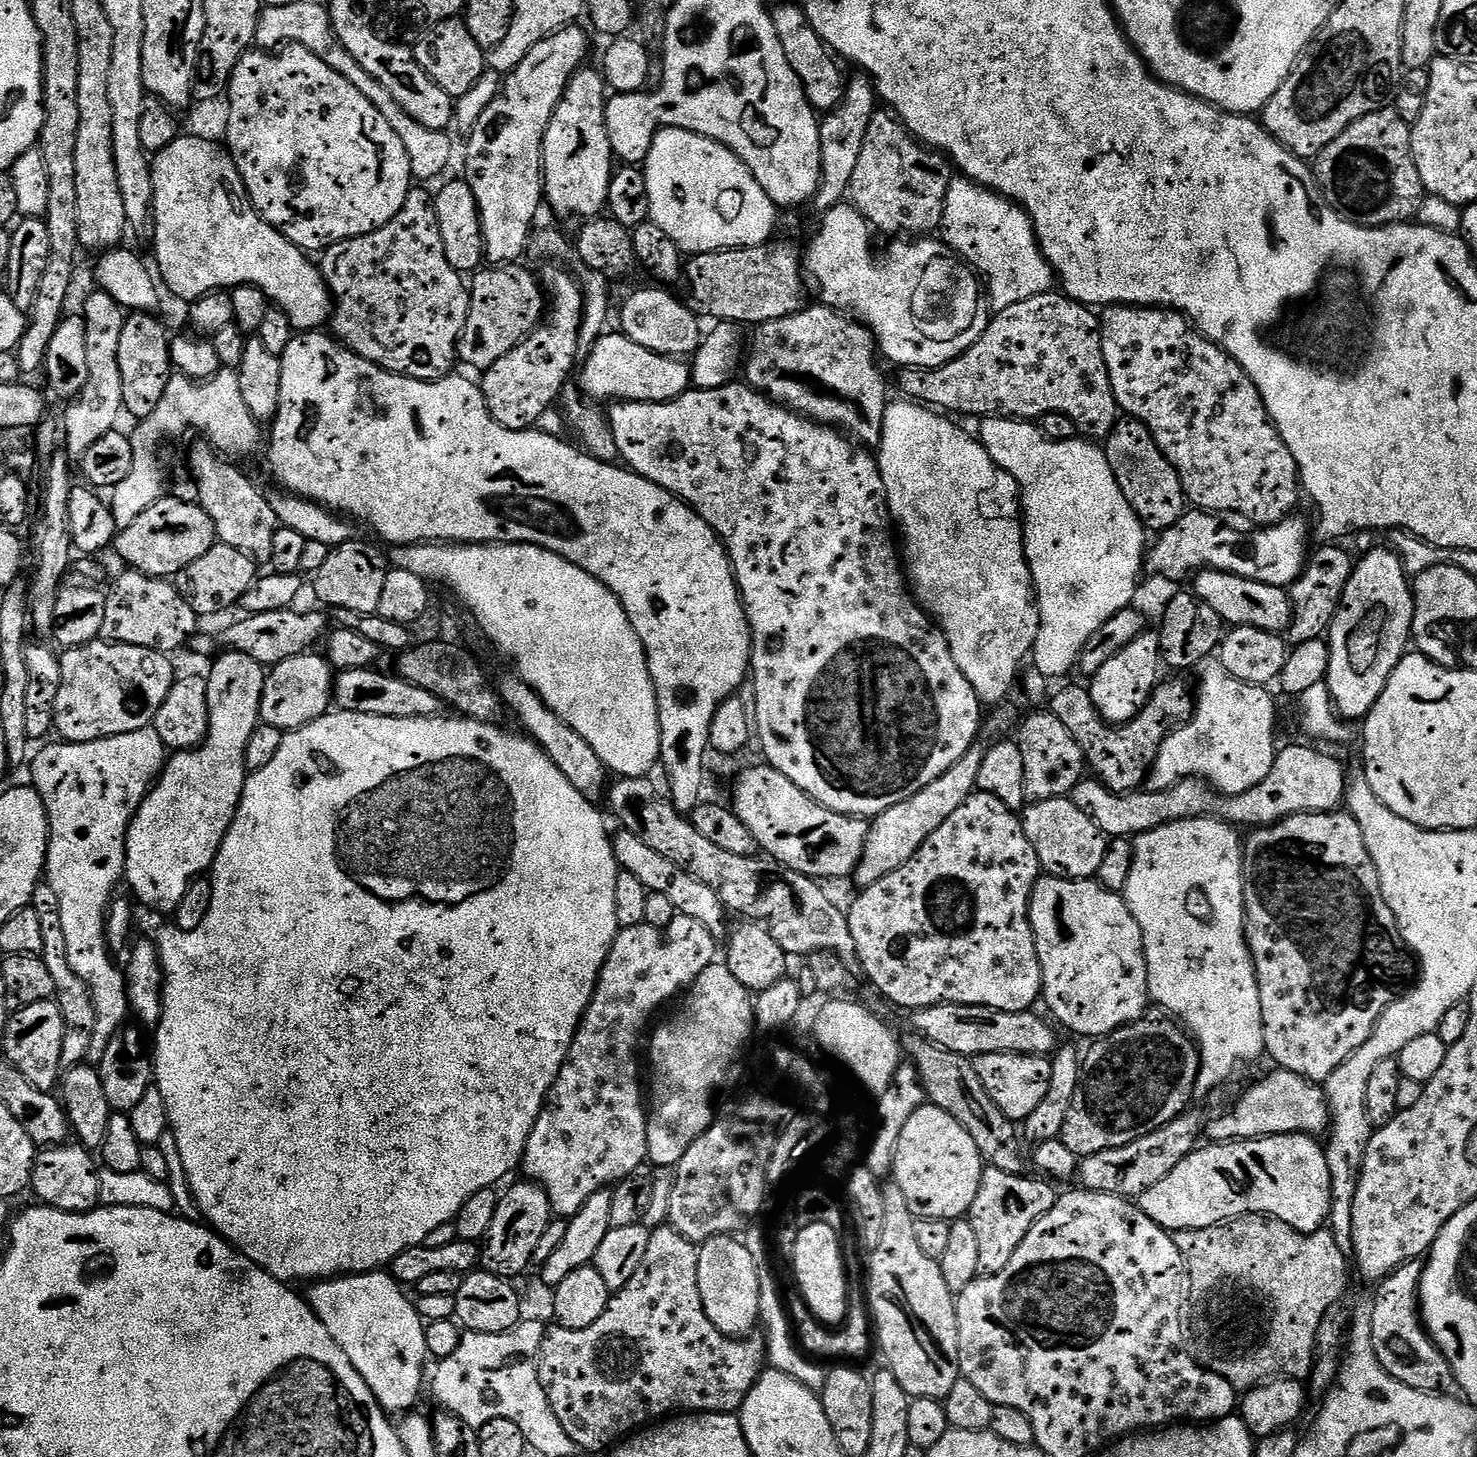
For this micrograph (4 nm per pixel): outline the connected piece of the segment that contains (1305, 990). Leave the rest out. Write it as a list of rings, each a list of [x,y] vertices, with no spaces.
[[[1347,811],[1303,812],[1297,816],[1287,816],[1276,824],[1249,831],[1247,835],[1243,841],[1244,934],[1248,938],[1248,949],[1256,966],[1258,994],[1262,1002],[1264,1050],[1267,1059],[1272,1059],[1277,1069],[1298,1074],[1309,1082],[1323,1082],[1370,1039],[1384,1011],[1413,987],[1418,976],[1418,961],[1398,930],[1394,910],[1390,910],[1390,906],[1386,906],[1386,898],[1382,898],[1378,866],[1374,866],[1370,850],[1366,850],[1366,838],[1362,838],[1358,822],[1354,822],[1354,818],[1349,816]]]

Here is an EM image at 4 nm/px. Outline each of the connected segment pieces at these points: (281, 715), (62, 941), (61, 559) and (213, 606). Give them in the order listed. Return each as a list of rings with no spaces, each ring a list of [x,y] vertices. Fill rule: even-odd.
[[[316,654],[286,658],[286,662],[271,665],[264,677],[264,700],[260,704],[263,723],[291,730],[328,715],[334,704],[334,669],[323,655],[312,655]]]
[[[47,882],[36,885],[30,907],[38,914],[42,929],[42,950],[39,956],[54,981],[54,997],[56,1004],[62,1010],[62,1022],[66,1026],[64,1045],[62,1046],[62,1065],[65,1069],[75,1068],[88,1060],[90,1042],[94,1038],[96,1015],[94,1014],[94,998],[90,998],[90,990],[74,969],[70,967],[70,958],[66,958],[66,937],[62,930],[62,914],[58,914],[58,898],[54,890],[50,890]]]
[[[57,450],[47,461],[48,474],[44,478],[44,533],[40,536],[40,553],[36,558],[40,562],[40,573],[30,580],[28,602],[30,605],[30,624],[44,634],[51,633],[56,624],[54,602],[58,598],[64,575],[70,572],[74,564],[74,549],[70,534],[70,494],[74,487],[72,464],[67,451]]]
[[[217,542],[210,550],[206,550],[206,554],[202,554],[202,558],[190,562],[186,570],[179,572],[174,578],[174,583],[178,594],[182,594],[186,606],[194,610],[197,618],[216,616],[219,612],[234,607],[235,604],[237,607],[243,601],[246,590],[250,590],[250,586],[257,578],[256,568],[257,561],[242,554],[242,550],[234,550],[234,546]]]

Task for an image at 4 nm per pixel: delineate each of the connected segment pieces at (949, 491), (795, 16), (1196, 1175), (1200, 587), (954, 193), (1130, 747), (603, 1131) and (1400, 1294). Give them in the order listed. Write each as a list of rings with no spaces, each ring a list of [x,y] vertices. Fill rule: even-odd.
[[[896,402],[889,403],[886,414],[884,415],[884,425],[882,426],[882,434],[880,435],[880,442],[878,445],[878,463],[880,465],[880,477],[882,482],[886,486],[886,494],[888,495],[888,508],[892,511],[892,519],[898,525],[899,531],[902,533],[902,560],[906,565],[906,576],[910,581],[910,587],[920,605],[933,620],[939,624],[941,630],[944,632],[945,638],[948,640],[948,645],[950,646],[950,654],[954,654],[954,662],[958,662],[958,670],[962,670],[962,674],[966,674],[966,682],[970,682],[970,686],[974,686],[974,690],[978,694],[981,705],[988,706],[1000,706],[1005,703],[1004,700],[1012,692],[1012,687],[1017,687],[1018,677],[1021,675],[1022,667],[1020,668],[1020,663],[1023,660],[1027,661],[1029,659],[1032,647],[1036,645],[1036,635],[1040,629],[1040,611],[1036,605],[1036,587],[1032,585],[1032,575],[1030,574],[1030,566],[1026,562],[1026,554],[1024,553],[1024,521],[1022,519],[1022,501],[1020,499],[1020,483],[1012,477],[1006,470],[1002,470],[994,462],[994,458],[990,458],[990,454],[984,445],[980,443],[979,439],[975,435],[972,436],[968,432],[963,432],[958,425],[955,424],[957,421],[955,419],[949,418],[947,415],[941,414],[939,411],[933,410],[919,402],[903,402],[904,404],[896,404]]]
[[[772,4],[770,11],[774,30],[778,34],[778,42],[782,42],[782,51],[786,53],[786,62],[790,62],[790,70],[798,74],[804,83],[804,93],[817,113],[827,114],[844,101],[846,75],[840,69],[841,61],[837,59],[823,38],[810,26],[803,7],[796,4]],[[840,63],[840,64],[839,64]]]
[[[1291,1132],[1285,1136],[1263,1136],[1261,1140],[1212,1142],[1207,1145],[1209,1148],[1204,1148],[1205,1146],[1197,1147],[1196,1151],[1190,1153],[1186,1158],[1182,1158],[1182,1162],[1178,1162],[1178,1166],[1174,1166],[1174,1170],[1170,1170],[1170,1174],[1166,1174],[1166,1178],[1162,1178],[1162,1182],[1150,1186],[1150,1190],[1146,1190],[1146,1194],[1142,1194],[1138,1198],[1140,1209],[1146,1214],[1146,1218],[1154,1218],[1154,1222],[1158,1222],[1158,1226],[1167,1228],[1173,1234],[1191,1228],[1205,1228],[1206,1226],[1222,1224],[1226,1220],[1235,1220],[1238,1216],[1249,1214],[1272,1216],[1276,1220],[1286,1222],[1291,1228],[1299,1232],[1319,1232],[1328,1222],[1330,1206],[1332,1205],[1332,1182],[1330,1180],[1330,1166],[1326,1162],[1326,1154],[1324,1153],[1325,1145],[1321,1141],[1319,1144],[1316,1140],[1319,1139],[1312,1134]]]
[[[1213,568],[1201,570],[1194,577],[1194,595],[1202,598],[1202,602],[1206,602],[1206,606],[1211,606],[1217,612],[1218,618],[1224,620],[1225,625],[1232,628],[1241,628],[1242,626],[1254,626],[1258,630],[1266,630],[1267,632],[1275,632],[1277,634],[1287,633],[1289,626],[1292,624],[1292,598],[1285,589],[1278,586],[1270,586],[1263,584],[1257,580],[1250,578],[1242,578],[1233,572],[1219,572]]]
[[[963,174],[952,179],[950,190],[946,190],[942,239],[959,259],[986,278],[986,294],[995,313],[1053,291],[1054,273],[1042,254],[1028,213]]]
[[[1180,680],[1157,684],[1144,709],[1130,722],[1118,725],[1108,724],[1098,714],[1087,687],[1068,684],[1057,692],[1055,689],[1050,696],[1050,711],[1062,721],[1066,730],[1070,730],[1070,734],[1074,734],[1074,742],[1078,742],[1084,751],[1087,767],[1096,771],[1093,772],[1095,779],[1111,792],[1137,791],[1143,785],[1140,783],[1149,779],[1158,750],[1170,731],[1169,726],[1179,726],[1191,720],[1195,710],[1193,689],[1188,689]]]
[[[679,914],[670,926],[663,929],[643,923],[617,931],[594,994],[576,1028],[568,1058],[548,1092],[544,1109],[538,1114],[524,1147],[522,1168],[528,1175],[525,1177],[539,1184],[548,1195],[548,1204],[557,1217],[571,1218],[582,1210],[582,1206],[586,1206],[586,1198],[590,1198],[590,1194],[607,1189],[617,1180],[626,1178],[626,1174],[634,1174],[634,1170],[645,1167],[648,1158],[648,1114],[645,1093],[644,1096],[640,1093],[636,1043],[645,1039],[649,1031],[648,1019],[667,1000],[675,1001],[694,982],[694,978],[717,959],[716,948],[718,942],[710,930],[702,926],[702,922],[694,922],[694,918]]]
[[[1423,1259],[1411,1260],[1398,1270],[1391,1272],[1386,1279],[1379,1281],[1377,1292],[1374,1292],[1374,1318],[1370,1322],[1370,1334],[1376,1360],[1382,1362],[1382,1370],[1390,1374],[1402,1386],[1410,1386],[1410,1390],[1418,1390],[1418,1394],[1431,1396],[1450,1396],[1457,1391],[1458,1385],[1454,1378],[1454,1370],[1450,1362],[1442,1354],[1442,1350],[1428,1335],[1420,1318],[1420,1283],[1424,1273],[1425,1261]]]

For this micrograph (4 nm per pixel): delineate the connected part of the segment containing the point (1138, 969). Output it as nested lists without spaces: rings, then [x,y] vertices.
[[[1041,875],[1032,891],[1030,926],[1038,946],[1038,962],[1042,966],[1042,1000],[1048,1003],[1051,1019],[1061,1029],[1069,1028],[1080,1036],[1099,1038],[1145,1019],[1147,1012],[1144,1011],[1150,1008],[1150,997],[1142,930],[1138,922],[1134,922],[1134,914],[1130,914],[1121,893],[1103,888],[1096,878],[1060,880],[1057,876]]]

